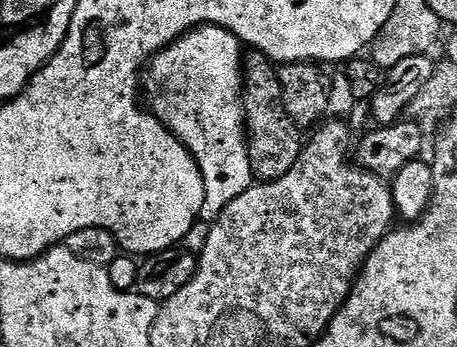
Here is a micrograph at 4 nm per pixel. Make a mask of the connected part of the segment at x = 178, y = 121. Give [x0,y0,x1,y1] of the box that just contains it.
[149,25,256,223]

